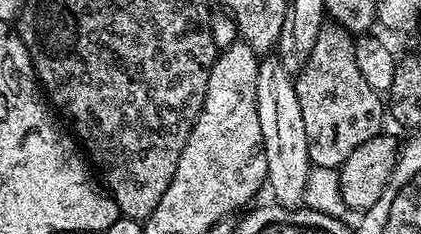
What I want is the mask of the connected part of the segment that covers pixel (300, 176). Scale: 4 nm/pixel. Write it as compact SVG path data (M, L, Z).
M274 56L263 57L258 72L258 120L262 129L263 151L266 152L267 185L271 188L279 205L289 209L299 207L304 200L305 186L312 169L309 160L309 140L306 138L306 124L303 123L302 108L299 107L298 96L293 77L281 67L279 59Z

